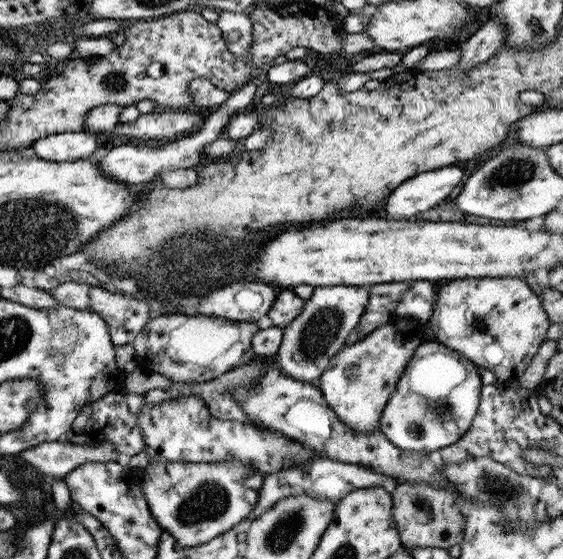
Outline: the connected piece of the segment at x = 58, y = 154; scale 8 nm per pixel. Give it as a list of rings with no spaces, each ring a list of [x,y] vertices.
[[[87,130],[48,135],[32,141],[31,149],[45,161],[77,161],[90,158],[97,149],[95,134]]]

